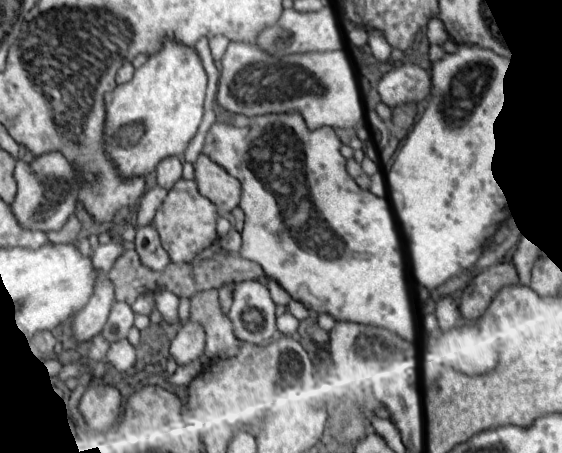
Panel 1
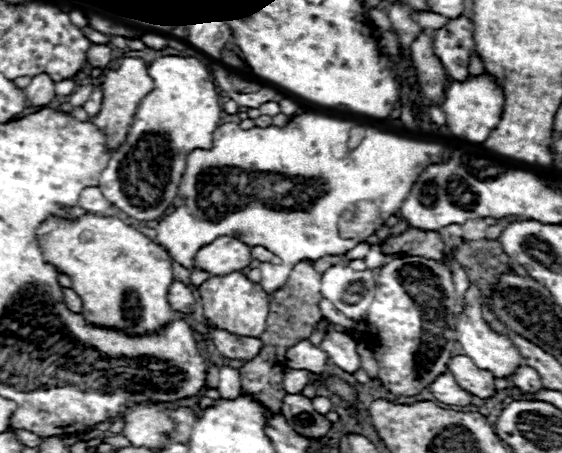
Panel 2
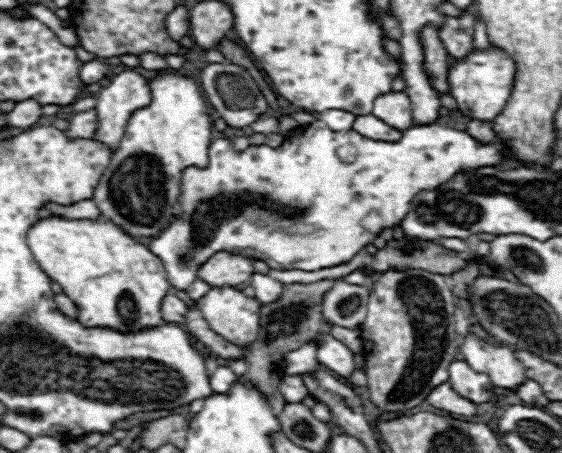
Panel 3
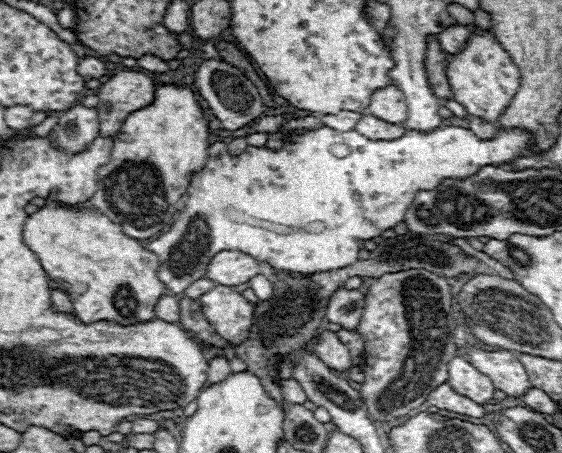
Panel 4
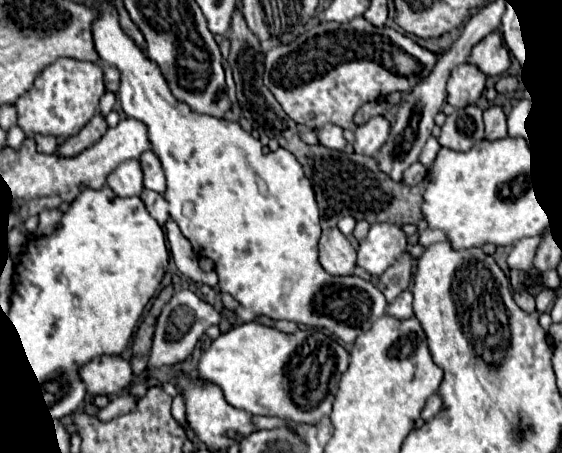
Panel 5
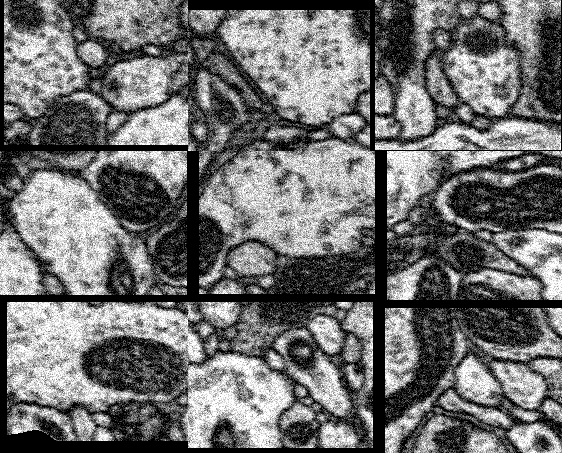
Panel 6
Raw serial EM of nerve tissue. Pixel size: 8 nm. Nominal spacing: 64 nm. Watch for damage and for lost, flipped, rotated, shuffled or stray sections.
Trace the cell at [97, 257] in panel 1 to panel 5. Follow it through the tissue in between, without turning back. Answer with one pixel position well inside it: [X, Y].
[428, 236]

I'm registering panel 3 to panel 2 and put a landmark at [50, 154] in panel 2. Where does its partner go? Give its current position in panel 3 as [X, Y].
[46, 168]

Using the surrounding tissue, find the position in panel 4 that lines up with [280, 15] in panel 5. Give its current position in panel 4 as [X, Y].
[477, 306]

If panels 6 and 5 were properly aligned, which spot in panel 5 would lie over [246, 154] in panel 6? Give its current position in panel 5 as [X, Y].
[239, 294]

